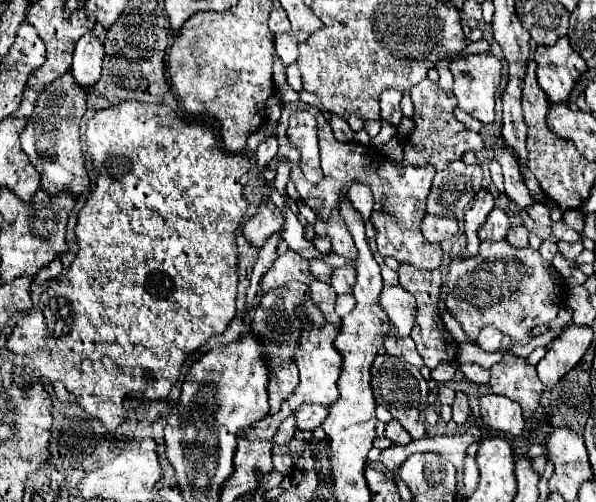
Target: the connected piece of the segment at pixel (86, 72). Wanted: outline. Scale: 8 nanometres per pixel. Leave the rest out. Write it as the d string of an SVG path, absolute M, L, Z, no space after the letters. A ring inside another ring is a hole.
M89 32L83 38L79 38L73 50L73 68L71 68L71 74L79 88L87 90L91 84L99 80L103 56L105 56L105 50L101 40L91 36Z

